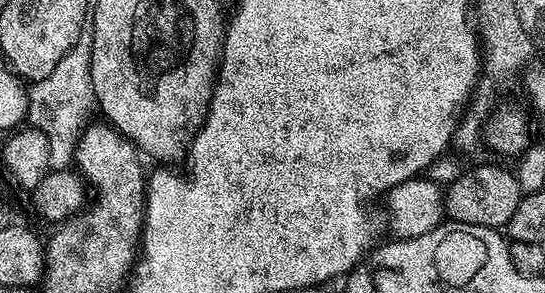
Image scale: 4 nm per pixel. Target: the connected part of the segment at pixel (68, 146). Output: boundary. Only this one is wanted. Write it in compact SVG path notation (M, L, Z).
M89 18L81 30L81 38L53 66L53 71L45 78L34 81L27 93L27 120L30 127L41 130L49 138L49 162L52 169L67 170L75 159L75 147L79 137L92 123L97 105L91 81L91 55L93 54L93 22Z

